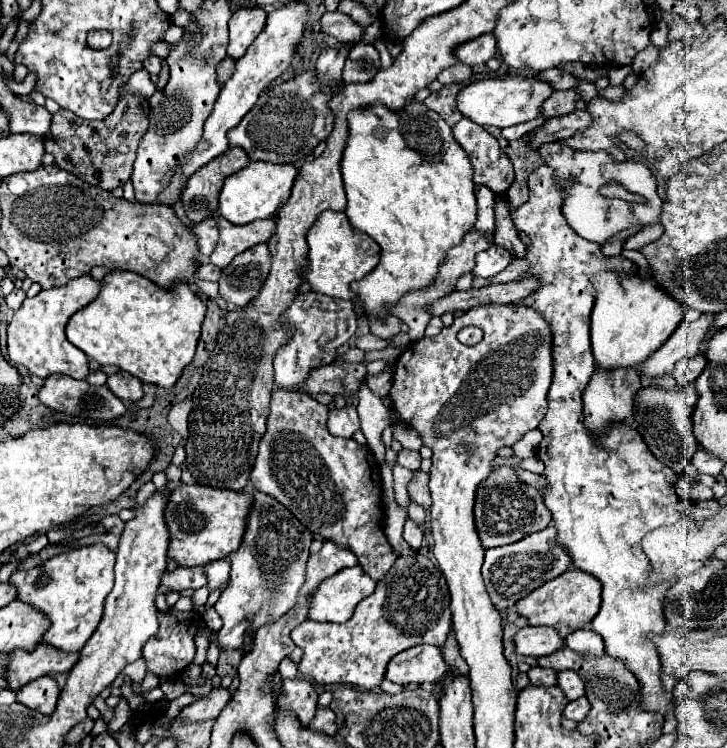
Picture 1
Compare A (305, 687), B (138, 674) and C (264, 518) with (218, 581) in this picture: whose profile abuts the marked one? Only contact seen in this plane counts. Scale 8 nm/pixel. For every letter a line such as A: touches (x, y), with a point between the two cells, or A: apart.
A: apart
B: apart
C: touches (229, 572)

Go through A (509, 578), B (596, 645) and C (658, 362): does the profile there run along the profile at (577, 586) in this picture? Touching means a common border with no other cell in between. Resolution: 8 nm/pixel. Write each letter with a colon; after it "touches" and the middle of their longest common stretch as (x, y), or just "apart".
A: touches (549, 580)
B: touches (575, 630)
C: apart

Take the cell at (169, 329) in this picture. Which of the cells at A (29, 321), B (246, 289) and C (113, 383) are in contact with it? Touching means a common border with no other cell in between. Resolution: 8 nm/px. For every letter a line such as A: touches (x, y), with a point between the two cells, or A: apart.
A: touches (69, 320)
B: apart
C: touches (133, 375)

